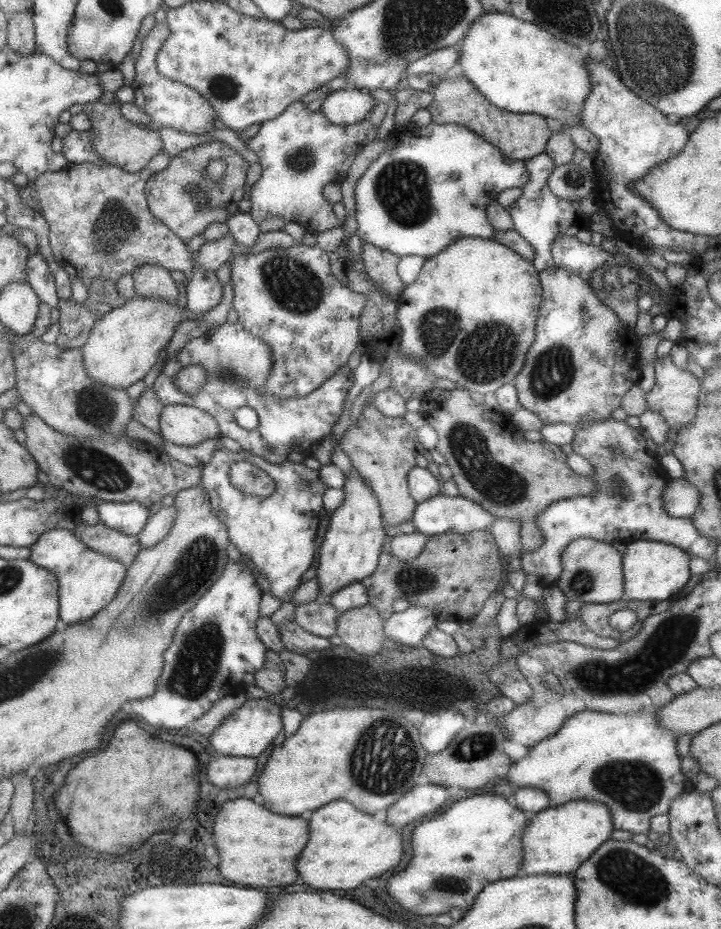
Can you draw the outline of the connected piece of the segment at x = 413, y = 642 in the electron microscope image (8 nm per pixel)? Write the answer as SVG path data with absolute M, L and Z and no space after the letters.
M411 606L403 612L392 612L384 621L383 638L406 644L411 647L421 646L421 640L431 628L436 628L438 619L431 609Z

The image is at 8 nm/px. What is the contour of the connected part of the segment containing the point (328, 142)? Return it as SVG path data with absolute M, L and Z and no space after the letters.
M301 101L289 104L281 115L260 123L259 131L253 138L247 139L241 130L233 130L237 137L247 144L259 159L261 177L249 188L250 209L248 213L255 223L273 216L282 216L284 222L296 222L304 227L307 232L323 232L329 228L339 226L339 219L331 211L331 204L322 196L323 188L335 180L337 176L343 176L355 156L367 143L375 140L377 127L373 127L367 119L358 124L338 126L328 122L321 111L311 112Z

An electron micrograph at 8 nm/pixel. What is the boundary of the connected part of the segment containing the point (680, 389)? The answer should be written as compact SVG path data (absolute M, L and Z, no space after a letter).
M669 354L657 357L654 364L654 384L645 393L646 408L659 412L665 418L669 431L676 432L695 418L700 390L700 380L687 369L681 370L673 365Z

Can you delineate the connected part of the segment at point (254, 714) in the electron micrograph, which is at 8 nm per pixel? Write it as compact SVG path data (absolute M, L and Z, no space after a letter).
M247 698L237 710L233 710L229 716L225 716L223 723L208 735L208 742L215 752L225 756L257 758L261 752L273 742L273 738L282 730L281 712L282 706L270 698Z

